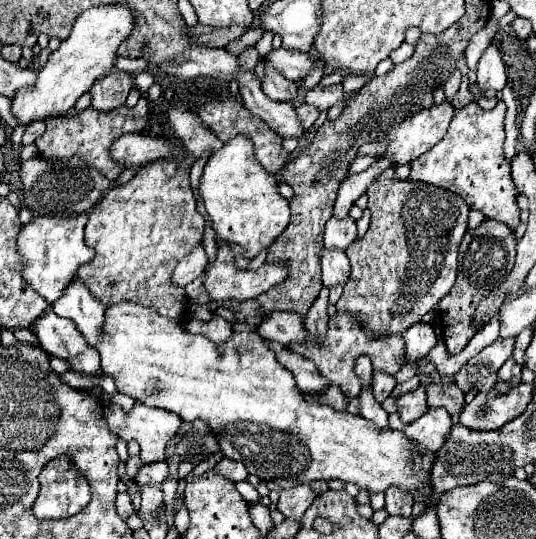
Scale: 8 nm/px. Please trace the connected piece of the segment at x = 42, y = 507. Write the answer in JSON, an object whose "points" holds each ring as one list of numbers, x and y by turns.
{"points":[[60,456,40,472,40,494,32,508,38,518,68,518,90,500,90,486,78,476,68,456]]}

